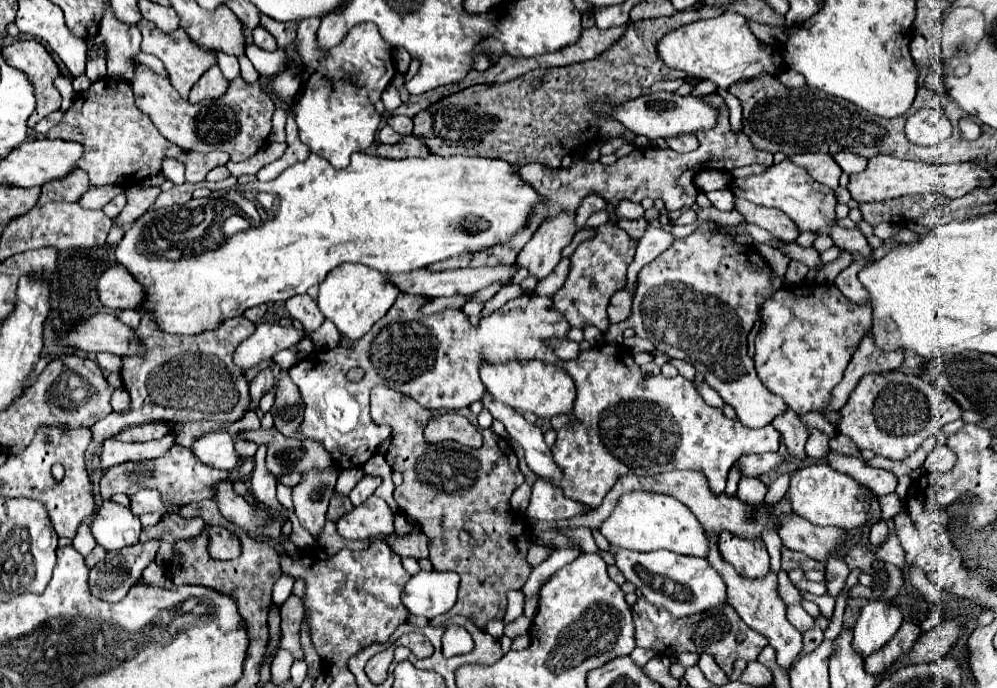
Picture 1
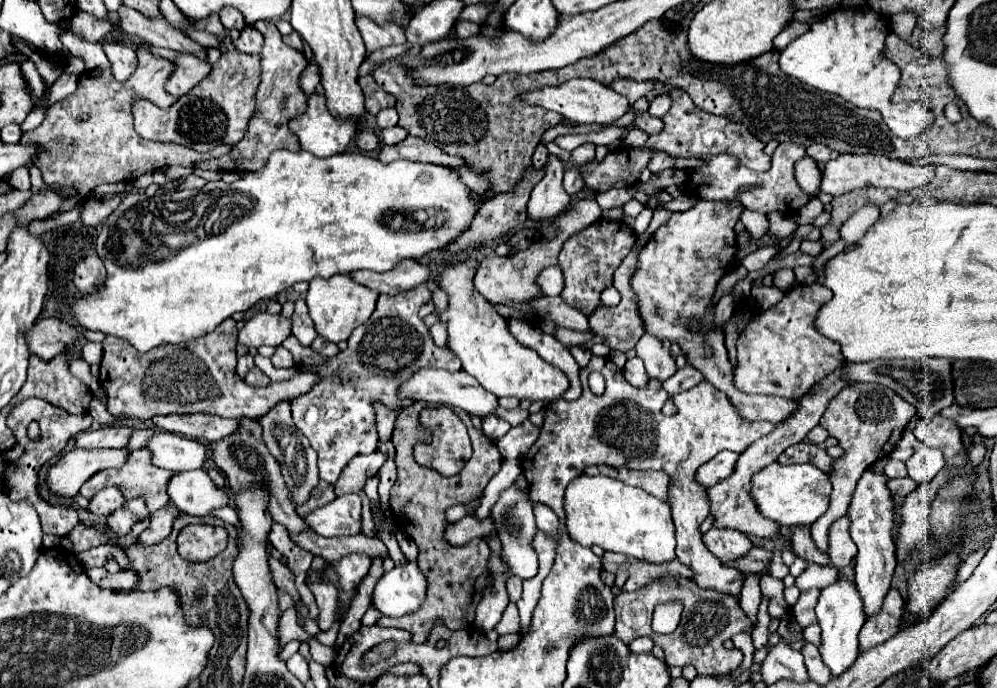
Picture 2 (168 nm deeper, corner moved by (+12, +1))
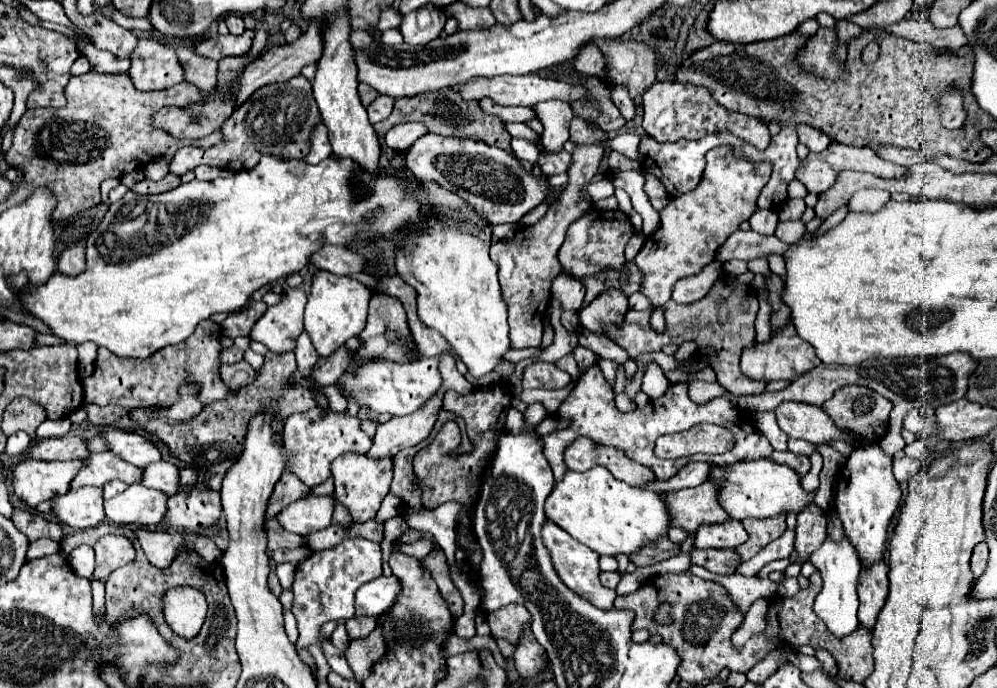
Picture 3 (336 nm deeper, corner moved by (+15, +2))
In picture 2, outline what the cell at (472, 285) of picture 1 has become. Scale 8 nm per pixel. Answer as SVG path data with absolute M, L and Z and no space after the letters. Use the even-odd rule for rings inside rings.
M402 260L396 268L388 272L352 272L352 280L362 286L368 286L380 294L396 296L396 292L406 292L428 282L434 282L434 274L428 266L422 266L418 260Z

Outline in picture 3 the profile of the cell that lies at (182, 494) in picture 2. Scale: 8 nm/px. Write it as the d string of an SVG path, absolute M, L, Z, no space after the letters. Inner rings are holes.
M167 461L149 463L149 467L143 467L141 485L159 489L165 495L175 495L179 491L179 469Z

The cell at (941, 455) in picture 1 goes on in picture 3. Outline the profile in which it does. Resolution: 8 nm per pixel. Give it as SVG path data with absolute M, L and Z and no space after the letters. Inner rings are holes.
M903 457L893 461L893 473L899 483L907 483L911 477L915 477L923 469L923 461L913 457Z

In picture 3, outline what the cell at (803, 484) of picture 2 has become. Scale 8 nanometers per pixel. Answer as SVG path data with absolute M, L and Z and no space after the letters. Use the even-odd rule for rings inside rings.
M771 459L759 461L741 461L731 465L713 465L709 481L717 485L717 497L725 513L733 519L747 519L747 517L773 517L779 513L795 511L799 513L807 503L813 501L813 493L805 493L801 489L801 477L787 465L773 463Z

